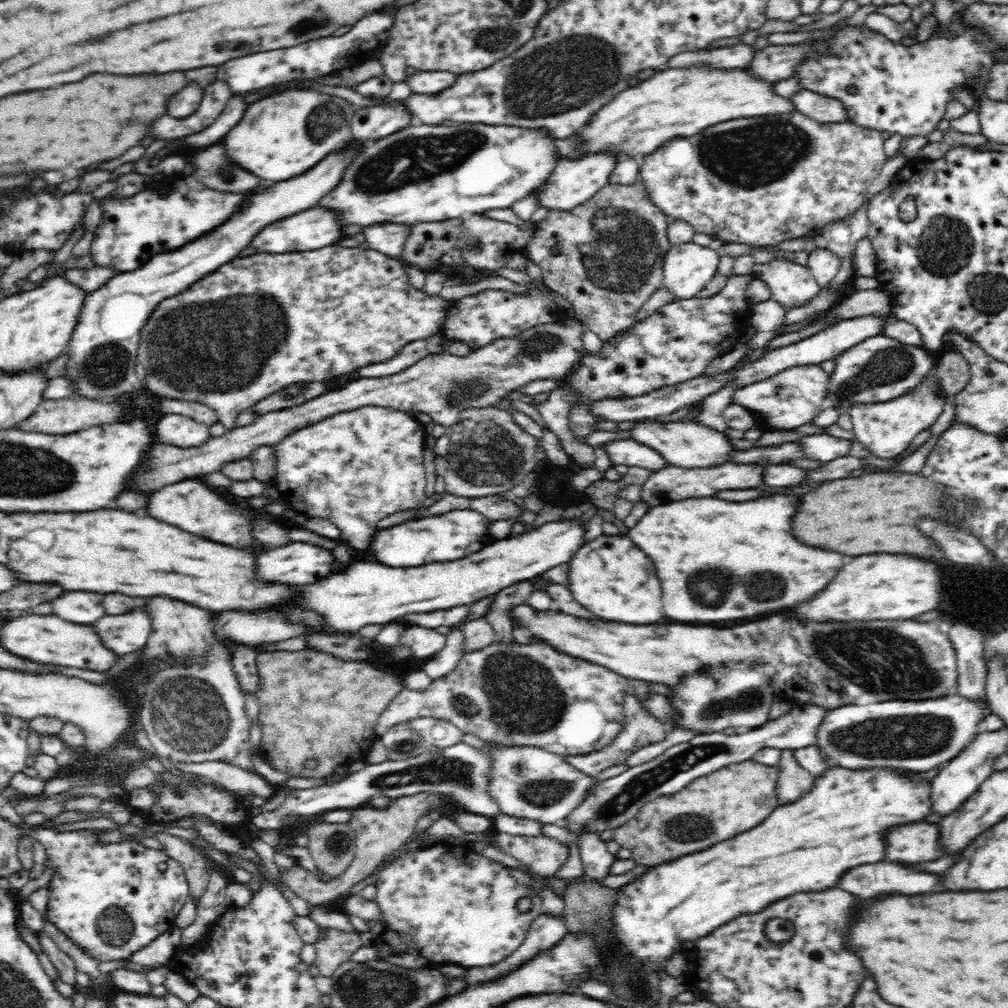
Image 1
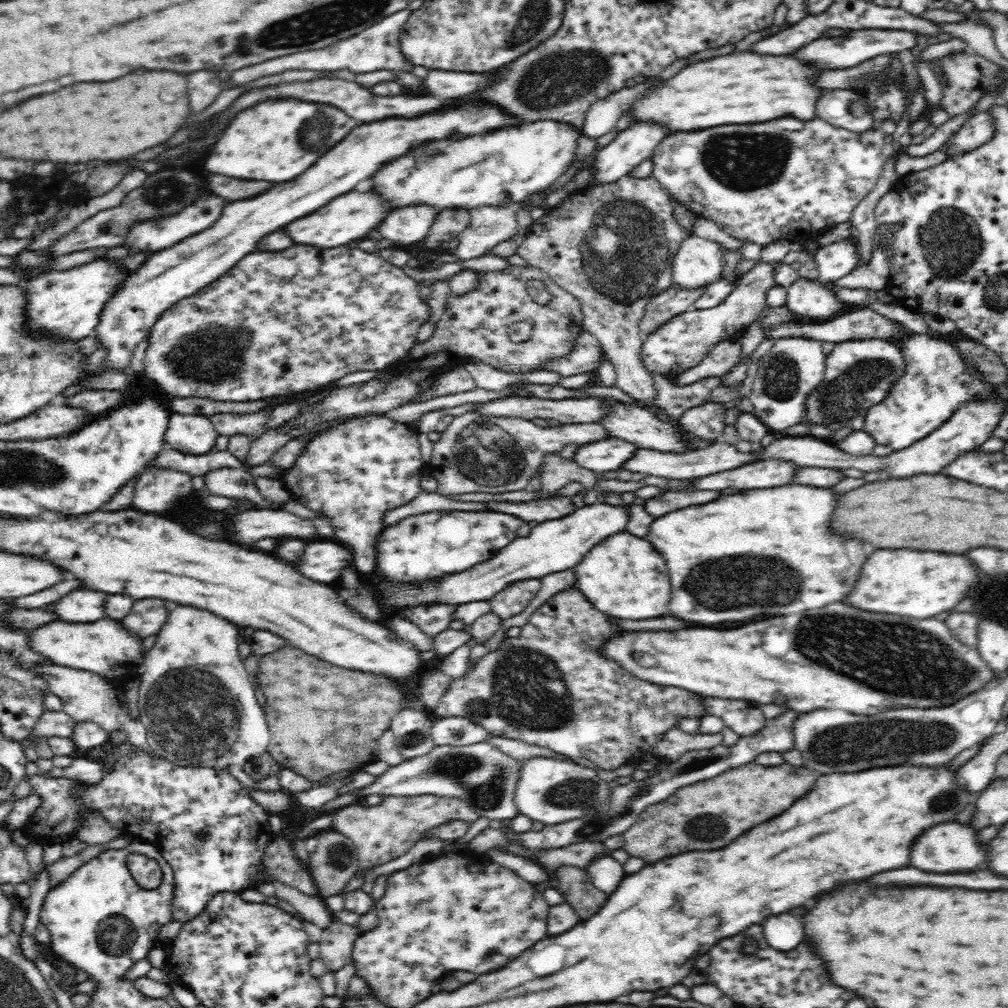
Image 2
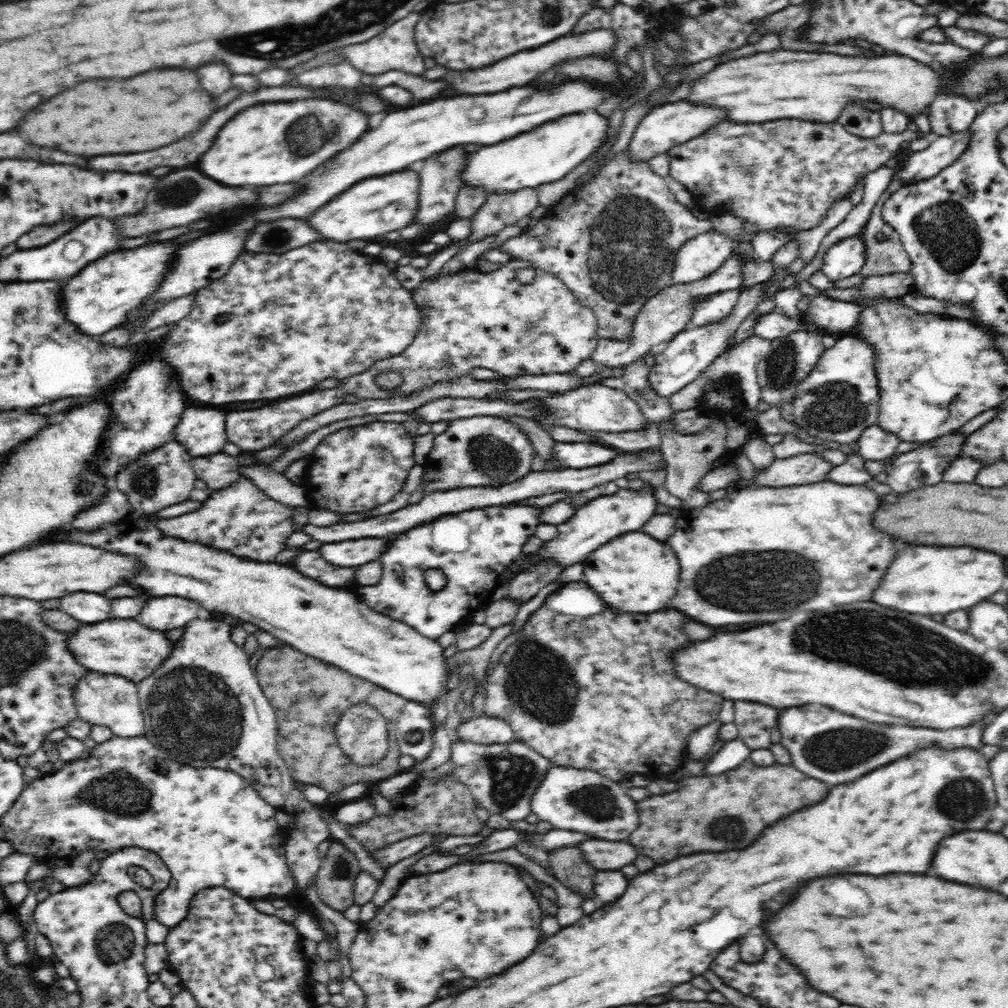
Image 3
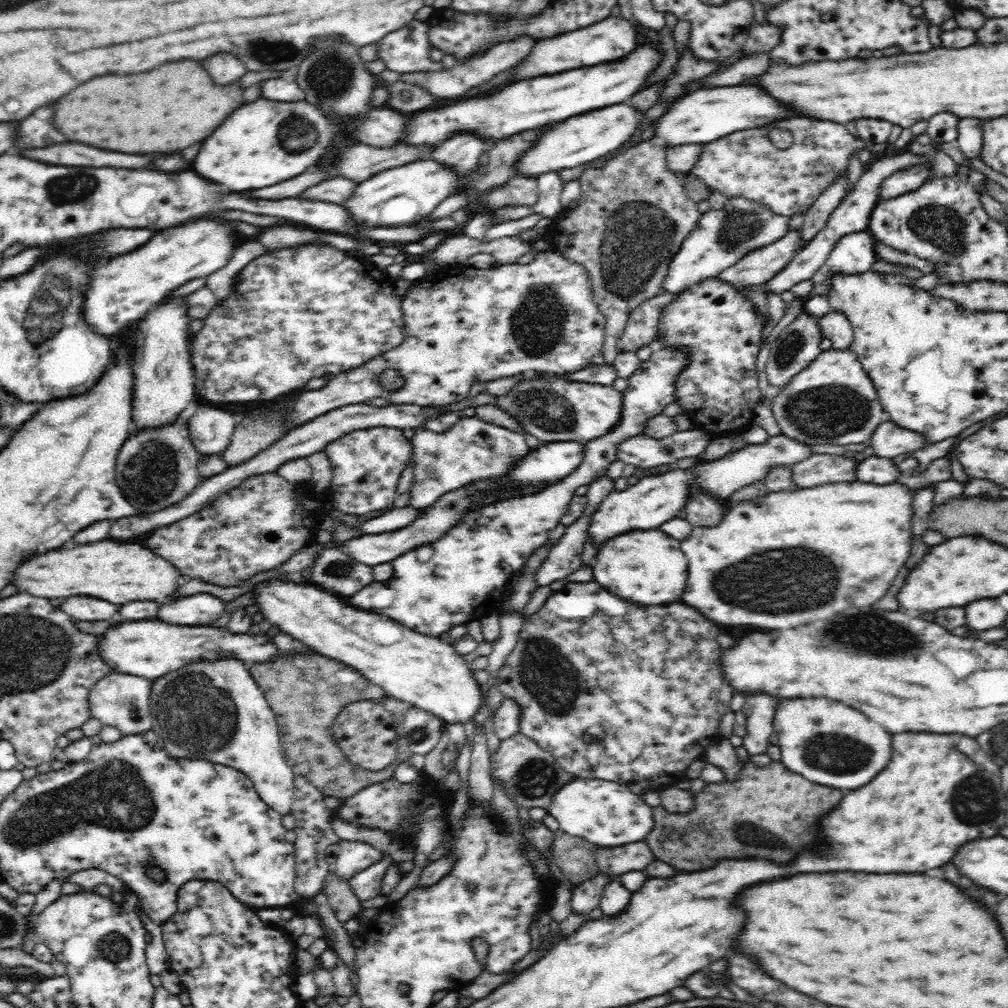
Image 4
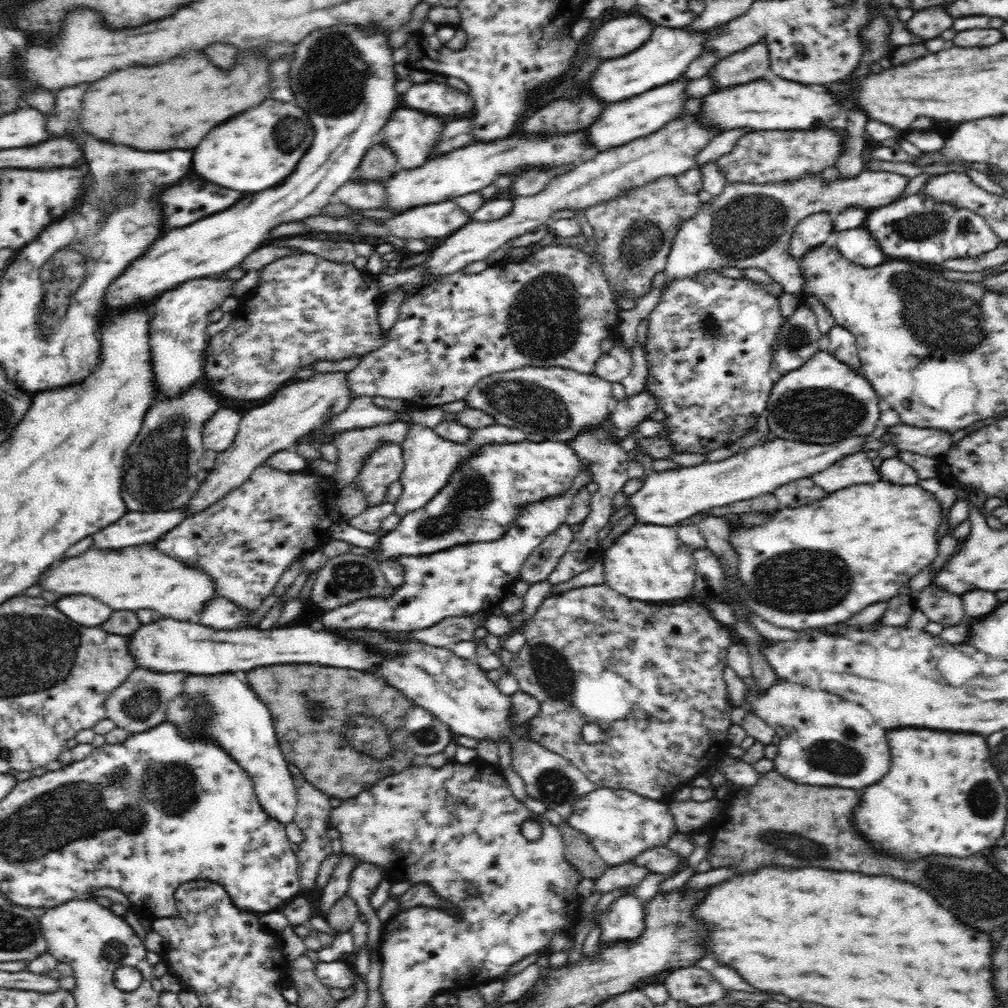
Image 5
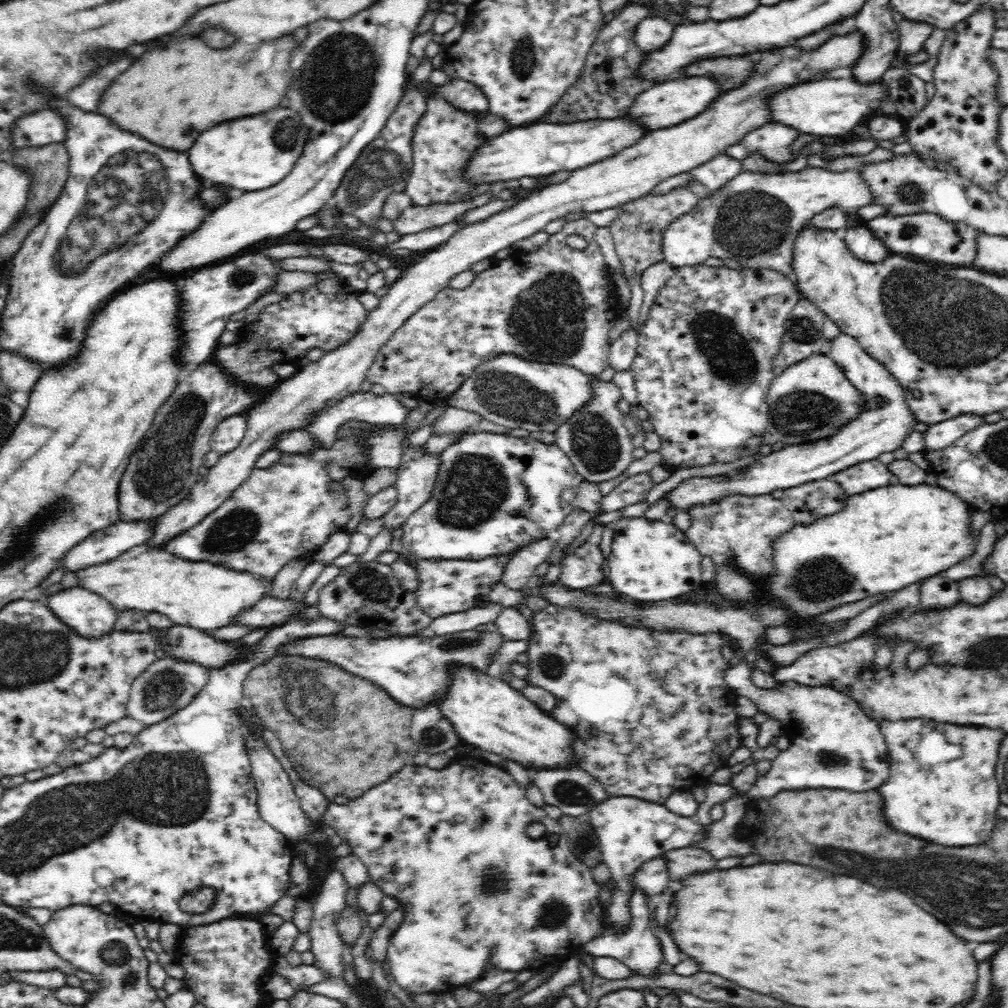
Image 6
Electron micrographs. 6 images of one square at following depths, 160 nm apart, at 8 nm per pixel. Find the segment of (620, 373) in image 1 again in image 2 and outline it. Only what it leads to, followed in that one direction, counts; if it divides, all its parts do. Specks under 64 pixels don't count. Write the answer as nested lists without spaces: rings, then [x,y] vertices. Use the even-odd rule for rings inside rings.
[[[760,262],[749,270],[735,284],[734,291],[728,298],[714,308],[683,312],[671,318],[667,325],[655,330],[655,333],[646,337],[642,345],[641,357],[648,372],[666,374],[674,370],[686,370],[700,364],[715,344],[721,340],[736,339],[751,322],[758,319],[762,311],[768,306],[766,304],[766,294],[774,286],[777,286],[775,274],[776,267],[782,263]]]

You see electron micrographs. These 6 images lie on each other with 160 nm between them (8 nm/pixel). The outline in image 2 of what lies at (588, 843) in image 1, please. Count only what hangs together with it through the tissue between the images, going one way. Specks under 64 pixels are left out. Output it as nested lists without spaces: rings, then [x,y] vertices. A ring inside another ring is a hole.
[[[612,855],[593,860],[586,869],[594,886],[608,896],[620,886],[626,876],[624,867]]]

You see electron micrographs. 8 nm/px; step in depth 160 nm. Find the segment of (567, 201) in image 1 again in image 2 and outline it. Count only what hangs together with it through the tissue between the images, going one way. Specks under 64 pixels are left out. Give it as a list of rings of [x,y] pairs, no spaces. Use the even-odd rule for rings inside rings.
[[[653,120],[632,122],[627,129],[619,131],[616,138],[610,142],[608,146],[598,152],[598,156],[596,156],[593,164],[594,169],[598,170],[598,172],[596,172],[594,185],[596,183],[616,182],[616,180],[620,180],[620,178],[624,176],[631,175],[632,170],[634,170],[636,166],[640,166],[644,160],[651,160],[653,158],[654,151],[658,148],[658,144],[662,142],[663,138],[666,138],[672,133],[674,133],[674,130]]]

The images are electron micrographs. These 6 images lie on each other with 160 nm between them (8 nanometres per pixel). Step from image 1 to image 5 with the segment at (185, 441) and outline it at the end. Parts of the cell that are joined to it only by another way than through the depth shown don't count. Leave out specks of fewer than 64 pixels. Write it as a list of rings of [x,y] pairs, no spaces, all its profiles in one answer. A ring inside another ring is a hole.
[[[228,408],[217,410],[204,426],[203,445],[205,450],[225,451],[236,438],[242,414]]]

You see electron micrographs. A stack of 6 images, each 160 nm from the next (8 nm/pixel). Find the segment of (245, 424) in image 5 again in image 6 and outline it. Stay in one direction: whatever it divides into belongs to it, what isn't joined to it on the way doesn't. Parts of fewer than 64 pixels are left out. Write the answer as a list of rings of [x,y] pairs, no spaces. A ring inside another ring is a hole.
[[[854,30],[850,34],[830,36],[824,44],[812,50],[789,46],[742,55],[742,59],[750,63],[748,78],[717,98],[702,114],[670,128],[653,130],[634,146],[624,148],[620,154],[572,171],[572,176],[566,182],[531,191],[528,198],[524,198],[516,206],[504,207],[500,213],[458,230],[446,244],[428,250],[419,262],[402,271],[399,280],[389,286],[386,296],[382,296],[379,304],[367,312],[366,320],[358,326],[358,332],[348,342],[326,352],[320,360],[299,367],[289,378],[279,381],[259,405],[246,412],[247,430],[240,446],[221,455],[215,466],[208,469],[206,476],[192,486],[189,495],[182,502],[170,506],[162,516],[152,521],[152,536],[144,544],[155,549],[164,548],[176,535],[204,520],[250,476],[255,469],[256,458],[272,449],[278,434],[302,429],[310,414],[359,390],[380,347],[421,306],[447,288],[452,276],[468,270],[472,264],[483,258],[494,258],[499,250],[513,248],[513,243],[517,240],[524,240],[544,230],[552,220],[576,212],[608,210],[637,198],[646,198],[662,181],[688,173],[689,170],[714,160],[716,156],[726,155],[726,150],[738,144],[746,134],[773,121],[769,102],[777,92],[786,90],[788,86],[826,79],[828,73],[839,68],[852,68],[861,59],[866,47],[863,32]]]

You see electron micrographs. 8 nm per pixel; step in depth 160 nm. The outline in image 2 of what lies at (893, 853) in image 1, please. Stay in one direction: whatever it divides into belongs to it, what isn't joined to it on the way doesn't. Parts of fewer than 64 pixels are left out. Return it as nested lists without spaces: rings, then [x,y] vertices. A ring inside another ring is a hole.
[[[958,821],[948,822],[926,830],[912,848],[912,866],[924,872],[934,874],[950,874],[950,872],[974,872],[984,868],[988,858],[988,844],[978,842],[976,830],[971,824],[962,824]]]

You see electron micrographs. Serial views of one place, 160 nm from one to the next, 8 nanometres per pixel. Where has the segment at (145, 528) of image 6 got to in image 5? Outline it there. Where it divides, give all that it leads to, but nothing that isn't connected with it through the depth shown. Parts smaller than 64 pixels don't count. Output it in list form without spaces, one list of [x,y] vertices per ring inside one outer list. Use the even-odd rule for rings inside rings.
[[[184,508],[151,513],[127,511],[126,516],[91,537],[94,538],[94,548],[98,550],[118,550],[126,546],[150,544],[184,519]]]

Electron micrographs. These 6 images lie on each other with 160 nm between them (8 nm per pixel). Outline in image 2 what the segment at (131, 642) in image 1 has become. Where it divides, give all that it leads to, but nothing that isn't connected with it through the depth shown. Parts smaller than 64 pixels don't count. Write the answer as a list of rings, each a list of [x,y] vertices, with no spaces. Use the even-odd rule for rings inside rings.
[[[138,600],[132,606],[132,612],[122,620],[124,628],[140,638],[160,632],[160,626],[166,622],[168,608],[164,600]]]

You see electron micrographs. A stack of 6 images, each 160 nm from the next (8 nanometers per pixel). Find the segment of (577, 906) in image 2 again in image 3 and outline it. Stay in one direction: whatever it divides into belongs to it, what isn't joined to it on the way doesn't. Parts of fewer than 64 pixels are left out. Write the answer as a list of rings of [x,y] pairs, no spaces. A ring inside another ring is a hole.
[[[560,846],[549,852],[549,861],[554,876],[570,890],[587,894],[587,898],[596,900],[594,895],[594,875],[599,871],[590,864],[579,849],[574,846]]]

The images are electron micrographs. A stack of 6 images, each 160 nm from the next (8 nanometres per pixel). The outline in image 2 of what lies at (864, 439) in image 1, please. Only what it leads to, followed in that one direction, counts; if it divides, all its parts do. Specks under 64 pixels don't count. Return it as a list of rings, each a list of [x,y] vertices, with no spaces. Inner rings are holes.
[[[901,332],[901,336],[894,341],[904,356],[904,372],[896,382],[892,382],[888,396],[880,404],[871,406],[866,416],[864,431],[871,434],[877,444],[888,444],[892,448],[902,450],[911,444],[918,442],[928,434],[938,430],[946,421],[962,406],[972,401],[985,401],[995,394],[998,387],[993,382],[985,379],[985,374],[976,370],[967,360],[961,356],[957,347],[958,340],[936,334],[933,336],[920,334],[919,332]]]

